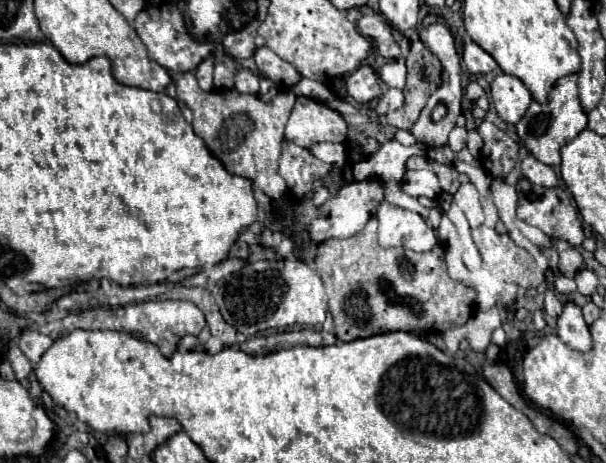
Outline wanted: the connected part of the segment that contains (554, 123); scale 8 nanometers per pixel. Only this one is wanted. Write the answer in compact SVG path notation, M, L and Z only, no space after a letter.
M572 72L556 80L546 102L532 100L524 118L516 124L516 134L524 142L528 154L532 154L538 162L544 162L546 166L558 166L560 148L564 146L564 142L574 140L584 128L588 128L588 120L586 120L586 112L580 106L580 98L576 90L576 72Z

